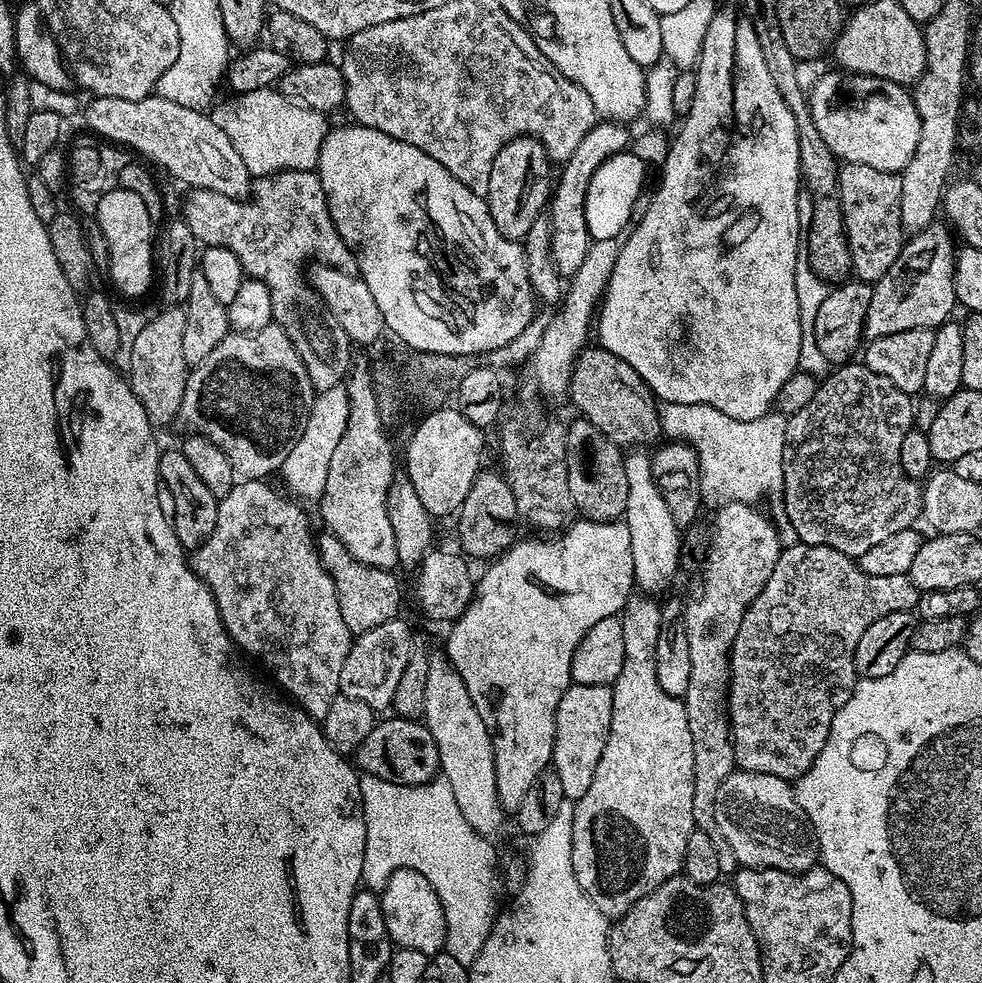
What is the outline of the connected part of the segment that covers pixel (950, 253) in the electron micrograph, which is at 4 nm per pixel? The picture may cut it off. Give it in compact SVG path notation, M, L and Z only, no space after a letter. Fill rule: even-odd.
M931 226L909 235L894 266L890 266L890 270L886 270L884 277L872 285L870 310L866 310L866 322L864 323L864 334L869 341L886 338L888 334L902 334L902 330L939 329L940 325L949 323L951 316L948 315L954 310L957 311L954 270L958 248L957 245L948 244L949 229L944 228Z

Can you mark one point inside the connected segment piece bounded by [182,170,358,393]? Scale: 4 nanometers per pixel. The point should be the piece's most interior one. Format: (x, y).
(285, 221)

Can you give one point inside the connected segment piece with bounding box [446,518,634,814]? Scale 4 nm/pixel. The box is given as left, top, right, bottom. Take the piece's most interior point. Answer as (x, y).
(513, 645)

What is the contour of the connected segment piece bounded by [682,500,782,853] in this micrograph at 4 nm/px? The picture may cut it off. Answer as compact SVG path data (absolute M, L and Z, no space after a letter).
M730 500L727 504L721 504L715 509L716 517L712 520L712 541L708 544L708 557L704 560L704 581L700 584L700 593L691 601L690 599L684 606L684 625L686 626L686 638L690 645L690 686L686 686L686 694L682 697L686 706L686 718L690 718L690 738L694 738L694 822L696 823L695 831L706 834L710 838L710 843L716 847L719 852L723 853L727 849L728 843L726 837L722 835L722 830L718 830L718 822L714 822L714 798L718 798L718 786L726 782L730 773L737 771L736 759L734 758L734 746L732 745L732 727L728 725L728 683L730 682L730 658L734 646L734 638L738 634L738 626L744 617L744 611L758 598L762 586L770 578L774 571L774 562L778 562L782 551L780 542L780 529L775 523L771 524L762 513L759 512L756 504L743 504L737 500Z

